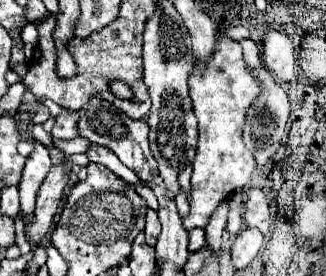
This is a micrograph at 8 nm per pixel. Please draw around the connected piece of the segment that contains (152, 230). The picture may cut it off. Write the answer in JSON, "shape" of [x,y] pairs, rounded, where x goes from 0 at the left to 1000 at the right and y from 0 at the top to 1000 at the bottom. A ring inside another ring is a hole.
{"shape":[[[457,757],[457,764],[451,764],[451,815],[445,815],[445,873],[451,873],[457,888],[475,888],[482,859],[488,859],[488,830],[494,830],[494,815],[488,815],[488,779],[482,779],[482,764]]]}

